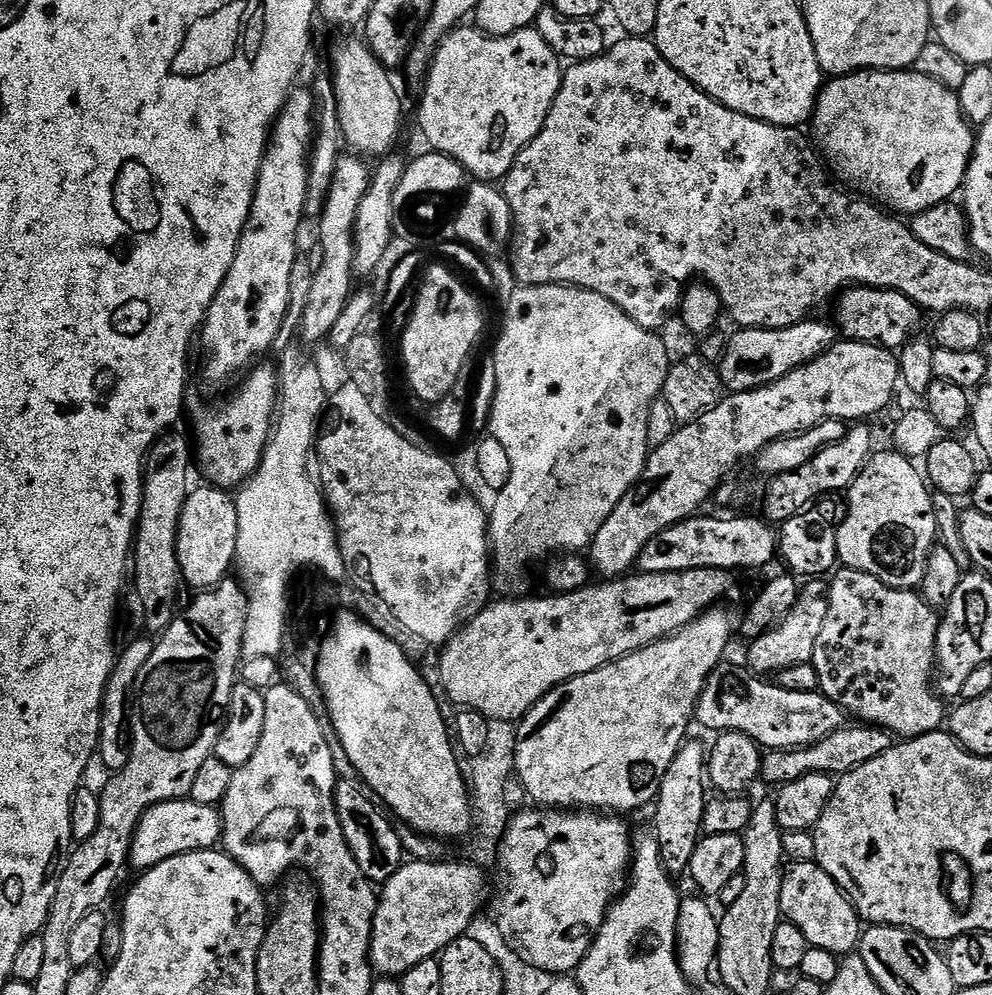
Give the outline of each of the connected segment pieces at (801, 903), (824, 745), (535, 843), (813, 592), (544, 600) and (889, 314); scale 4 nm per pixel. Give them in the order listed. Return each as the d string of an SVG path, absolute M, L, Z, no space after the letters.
M808 860L793 868L791 865L785 871L780 894L780 915L787 923L798 926L802 934L806 934L809 948L830 950L830 954L841 958L853 955L859 949L862 935L862 921L856 913L856 907L848 901L848 895L837 886L834 878L826 874L826 870Z
M863 722L857 723L855 726L857 728L851 728L851 726L839 728L837 732L822 738L822 742L812 744L809 748L793 748L790 752L765 751L760 761L763 783L773 784L773 786L789 784L806 774L815 772L839 778L844 773L870 762L870 758L878 758L878 754L886 754L886 750L892 748L894 737L884 728Z
M529 810L517 811L508 821L508 826L504 836L498 841L500 848L500 864L504 867L504 872L508 875L508 889L504 892L504 897L500 900L500 905L496 908L494 923L499 928L501 934L506 938L506 942L514 951L526 962L538 966L538 970L546 970L553 974L575 973L577 966L582 962L582 958L590 950L592 940L596 932L600 929L604 921L604 915L608 908L616 901L617 896L624 891L630 879L630 857L632 855L632 845L630 843L630 831L623 824L621 817L616 814L601 814L596 810Z
M812 578L808 585L800 588L800 596L794 602L794 606L779 622L761 636L755 637L748 648L747 667L756 674L777 674L787 670L788 667L802 666L812 663L814 654L814 642L818 642L818 634L822 632L822 622L826 622L826 610L828 598L826 584L823 579Z
M695 568L685 572L671 572L670 574L650 574L640 572L639 574L628 574L623 578L608 578L604 584L593 583L586 588L580 588L577 592L565 592L563 594L547 594L548 596L538 596L534 600L529 598L496 598L493 599L484 609L477 614L469 624L465 624L447 644L443 645L440 656L440 684L444 687L444 692L453 700L460 704L461 709L469 712L477 712L488 717L489 721L509 721L519 722L527 712L536 705L547 692L554 690L560 684L566 683L570 678L590 674L602 666L606 666L611 660L621 660L624 656L629 656L640 648L645 648L647 644L653 644L663 636L670 636L680 628L684 628L692 620L697 620L703 612L708 611L717 603L719 596L724 596L728 592L728 587L734 579L733 573L723 572L717 568Z
M849 286L839 293L835 304L835 323L847 339L861 340L863 344L877 344L879 348L889 350L899 350L913 339L915 332L912 331L919 326L922 316L922 309L913 300L889 288Z

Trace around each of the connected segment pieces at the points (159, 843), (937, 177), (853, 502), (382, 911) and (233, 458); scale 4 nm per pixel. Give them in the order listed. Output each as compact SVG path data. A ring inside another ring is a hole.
M191 798L150 806L136 827L128 858L131 867L147 870L187 852L206 852L221 843L224 831L220 809L214 804L199 804Z
M865 70L851 72L848 76L837 76L829 79L821 87L820 96L816 99L816 108L812 111L810 121L811 128L815 147L818 149L819 155L826 161L831 175L845 189L851 190L853 193L859 194L861 197L867 198L896 214L904 214L900 212L915 214L927 208L932 208L935 204L951 201L955 197L952 195L955 192L957 195L961 191L964 175L972 157L972 148L976 145L973 125L969 124L968 119L964 116L959 95L953 89L942 86L942 82L938 82L929 76L923 76L921 72L915 70Z
M877 451L869 456L858 478L852 483L851 488L847 489L848 513L845 514L844 521L839 521L836 529L836 554L839 563L845 568L870 574L891 588L915 589L922 582L928 565L928 555L937 543L936 508L932 505L933 493L921 469L919 472L915 468L917 465L900 452L889 451Z
M416 860L401 864L400 869L394 874L394 878L390 878L382 886L376 902L376 913L374 914L374 922L372 923L372 966L373 969L381 977L399 978L404 975L406 970L410 970L410 966L418 966L418 962L423 960L431 960L439 957L440 953L447 948L450 942L454 942L459 936L465 935L472 921L477 919L480 908L480 899L484 896L484 872L476 864L451 864L450 861L444 860L441 864L431 864L428 860Z
M257 363L243 377L244 385L237 390L236 400L220 404L217 408L204 404L192 412L192 420L196 423L194 456L209 485L236 490L260 468L278 412L280 390L277 369L264 363Z

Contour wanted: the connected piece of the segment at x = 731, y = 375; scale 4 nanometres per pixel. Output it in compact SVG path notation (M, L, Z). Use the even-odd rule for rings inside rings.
M805 318L788 328L740 328L727 337L724 356L718 363L723 387L729 393L749 392L767 384L773 384L790 370L818 358L837 343L838 332L831 323Z

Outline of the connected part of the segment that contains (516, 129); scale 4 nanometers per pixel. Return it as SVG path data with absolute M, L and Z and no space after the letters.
M460 26L449 32L437 48L436 55L432 58L432 66L428 69L428 75L422 84L424 93L420 96L420 128L424 131L425 138L428 139L427 147L429 149L441 152L443 156L454 158L464 167L465 173L472 175L473 172L476 175L473 177L477 181L500 182L507 177L508 172L512 169L512 163L516 161L520 151L543 130L546 114L550 114L550 106L560 89L562 79L560 64L562 65L562 60L554 50L550 50L550 46L546 46L542 34L538 34L535 27L523 28L509 36L489 36L475 27L464 27L468 26Z

